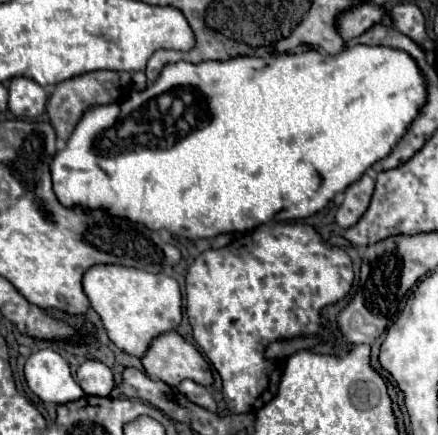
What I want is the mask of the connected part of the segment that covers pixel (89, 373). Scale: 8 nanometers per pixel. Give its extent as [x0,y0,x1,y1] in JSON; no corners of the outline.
[75,359,115,397]

